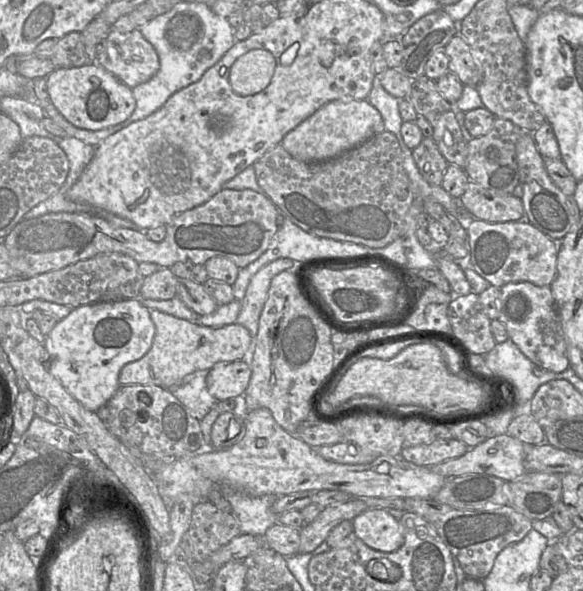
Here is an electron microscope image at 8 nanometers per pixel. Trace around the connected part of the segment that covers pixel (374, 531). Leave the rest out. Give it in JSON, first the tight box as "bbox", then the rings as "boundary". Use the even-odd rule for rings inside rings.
{"bbox":[353,508,404,552],"boundary":[[[368,508],[353,520],[353,531],[370,548],[394,552],[404,543],[399,520],[383,508]]]}

